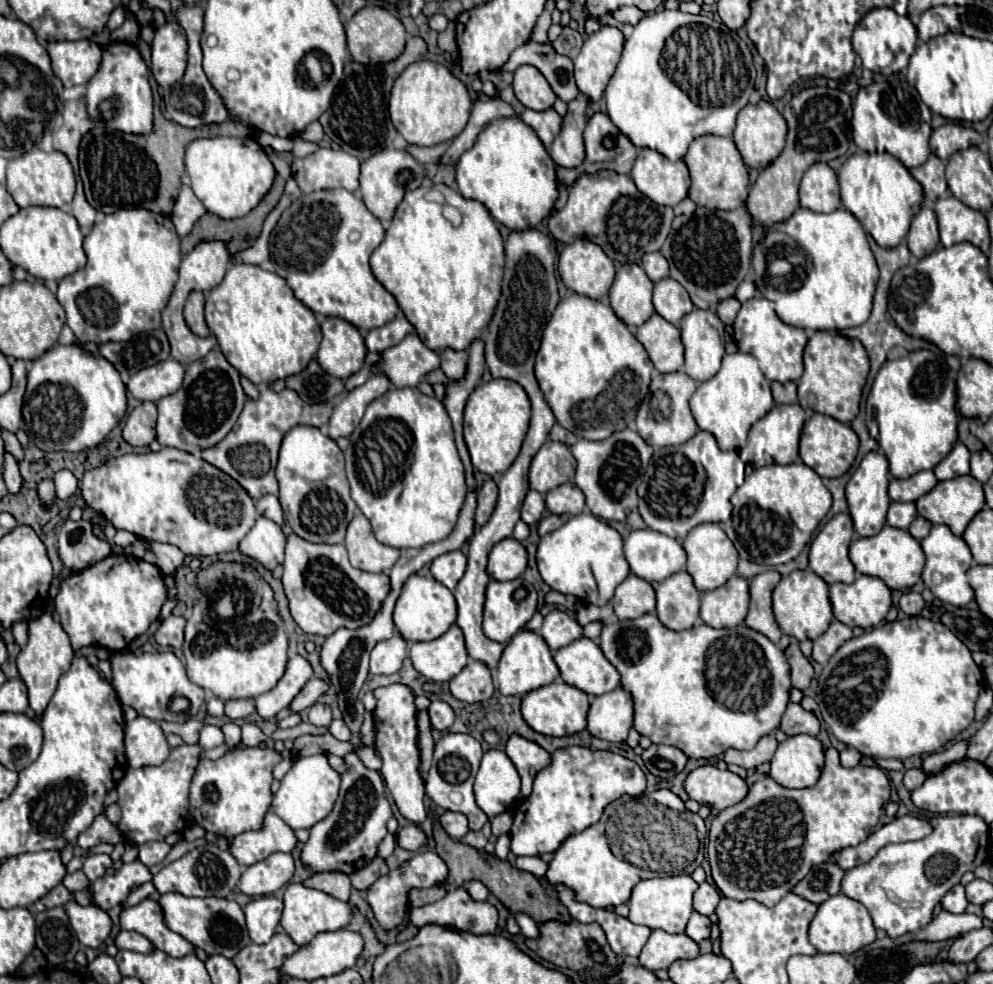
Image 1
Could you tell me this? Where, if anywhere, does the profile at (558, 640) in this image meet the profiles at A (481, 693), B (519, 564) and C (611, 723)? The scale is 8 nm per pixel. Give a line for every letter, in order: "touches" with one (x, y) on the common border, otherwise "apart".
A: apart
B: apart
C: apart

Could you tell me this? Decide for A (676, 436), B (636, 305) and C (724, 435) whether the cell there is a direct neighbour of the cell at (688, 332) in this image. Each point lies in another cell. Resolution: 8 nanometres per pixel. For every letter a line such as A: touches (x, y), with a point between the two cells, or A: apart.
A: touches (689, 376)
B: apart
C: touches (715, 372)

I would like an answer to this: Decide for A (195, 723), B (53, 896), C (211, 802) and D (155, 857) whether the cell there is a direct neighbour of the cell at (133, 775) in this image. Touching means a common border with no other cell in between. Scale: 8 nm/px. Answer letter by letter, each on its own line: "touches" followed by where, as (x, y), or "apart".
A: touches (190, 743)
B: apart
C: touches (189, 788)
D: touches (151, 841)

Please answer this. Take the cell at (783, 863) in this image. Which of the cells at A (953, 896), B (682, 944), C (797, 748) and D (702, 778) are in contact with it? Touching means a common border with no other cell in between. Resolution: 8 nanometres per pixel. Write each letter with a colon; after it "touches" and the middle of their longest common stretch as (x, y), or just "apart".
A: apart
B: apart
C: touches (800, 787)
D: touches (734, 803)

